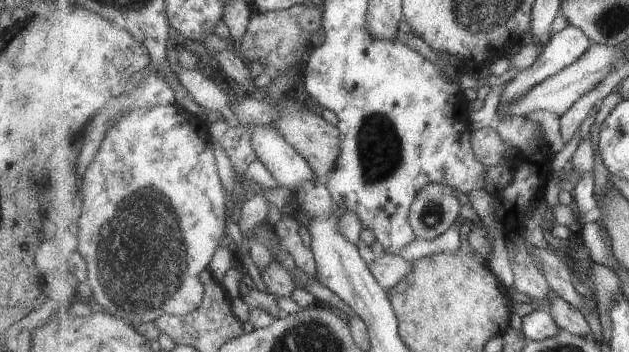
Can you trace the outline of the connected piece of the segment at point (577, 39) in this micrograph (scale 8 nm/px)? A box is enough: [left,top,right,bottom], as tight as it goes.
[500,26,594,105]

